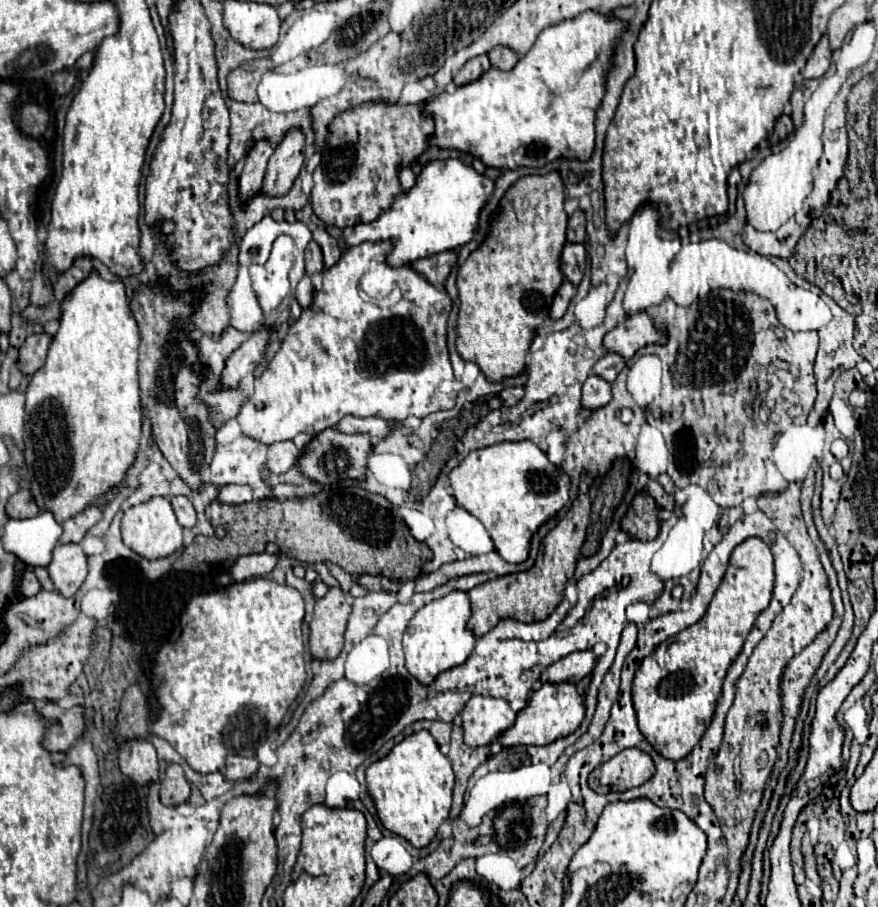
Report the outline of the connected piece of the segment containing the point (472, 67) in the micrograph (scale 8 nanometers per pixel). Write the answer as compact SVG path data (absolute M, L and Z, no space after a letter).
M487 55L473 57L473 59L469 59L469 61L463 65L463 69L455 75L453 81L455 81L455 85L471 83L473 79L479 79L481 73L485 73L489 67L491 67L491 63L489 63L489 57L487 57Z

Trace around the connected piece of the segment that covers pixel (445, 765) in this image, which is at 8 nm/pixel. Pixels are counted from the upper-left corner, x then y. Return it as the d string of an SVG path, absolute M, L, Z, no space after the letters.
M429 731L407 735L383 759L371 763L365 775L367 791L375 801L383 827L407 839L413 847L425 847L437 835L437 827L449 817L455 777L451 761L439 751Z

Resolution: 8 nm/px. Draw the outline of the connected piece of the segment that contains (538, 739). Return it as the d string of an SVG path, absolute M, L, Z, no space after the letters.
M545 683L541 689L535 689L531 693L525 709L521 709L517 713L515 723L497 737L497 743L501 743L503 747L549 745L553 741L557 741L559 737L573 733L581 725L583 715L585 715L583 695L577 693L575 685L571 685L571 683Z

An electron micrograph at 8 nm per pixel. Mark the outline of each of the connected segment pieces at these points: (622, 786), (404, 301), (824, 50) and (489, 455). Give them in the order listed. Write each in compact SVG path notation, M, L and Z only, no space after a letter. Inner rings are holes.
M623 749L603 765L591 771L589 787L595 793L611 793L611 791L627 791L643 785L651 779L655 767L649 755L641 749Z
M361 243L357 247L347 247L341 259L323 271L323 285L315 293L309 309L289 327L281 349L267 365L263 375L255 379L255 393L247 399L237 415L245 435L261 439L263 443L277 443L293 439L297 433L317 435L327 427L333 427L345 415L355 417L381 417L389 421L405 421L409 415L425 417L433 411L451 409L455 405L453 391L447 387L453 377L453 369L447 353L447 319L451 311L451 299L445 289L435 289L409 265L391 269L385 263L391 243ZM383 269L387 281L397 281L401 289L401 299L389 307L381 309L375 303L359 299L359 279L365 271Z
M823 35L819 39L819 43L815 45L811 57L807 59L807 65L801 71L801 75L805 79L819 79L827 73L829 65L831 65L831 49L829 49L829 43L827 43L827 35Z
M529 439L475 449L447 477L457 503L485 525L497 553L509 563L529 557L531 537L539 525L569 501L569 477Z

